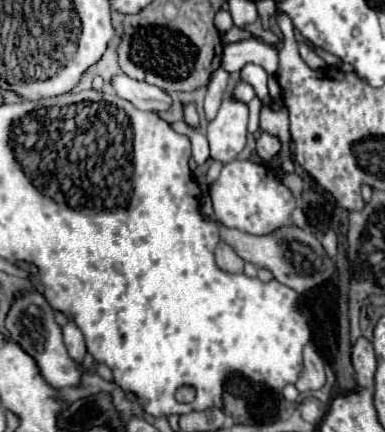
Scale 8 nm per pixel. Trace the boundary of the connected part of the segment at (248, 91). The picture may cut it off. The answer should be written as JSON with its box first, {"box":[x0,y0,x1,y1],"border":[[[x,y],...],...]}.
{"box":[232,81,256,103],"border":[[[240,81],[240,83],[234,87],[232,93],[236,95],[236,99],[240,99],[240,101],[244,101],[244,103],[248,103],[252,97],[256,97],[254,89],[252,89],[248,83],[244,83],[244,81]]]}

